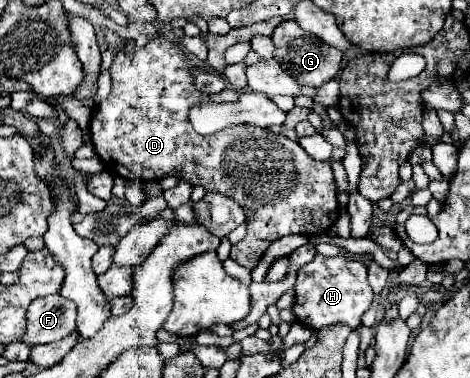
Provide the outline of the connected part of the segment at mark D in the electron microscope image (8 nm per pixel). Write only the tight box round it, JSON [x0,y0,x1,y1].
[90,27,338,271]

